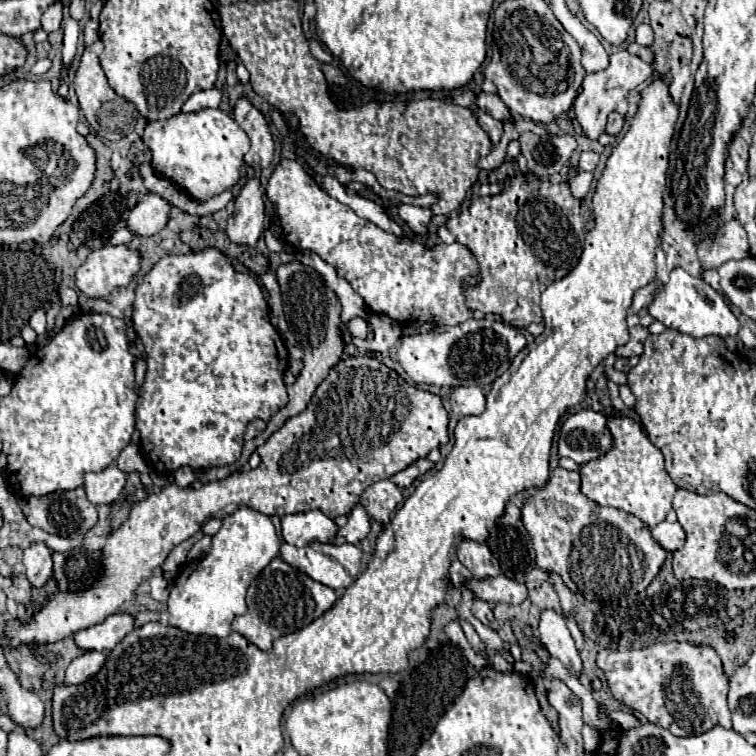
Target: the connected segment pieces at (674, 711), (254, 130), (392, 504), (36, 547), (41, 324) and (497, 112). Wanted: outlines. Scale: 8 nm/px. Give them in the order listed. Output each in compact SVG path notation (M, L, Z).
M667 641L637 651L601 649L597 655L597 667L605 673L615 701L631 711L639 711L649 723L669 729L677 737L701 735L717 725L731 729L731 713L727 709L729 681L713 647Z
M239 97L233 109L233 117L251 139L251 149L245 155L245 163L257 169L267 167L273 159L275 143L263 113L247 97Z
M377 481L371 487L365 489L361 495L361 505L369 513L371 519L379 521L383 527L387 527L391 513L397 509L397 505L403 501L401 489L391 481Z
M33 543L23 549L23 565L25 575L33 587L43 587L53 573L51 549L45 543Z
M37 309L33 317L29 319L29 325L35 329L37 335L43 335L45 333L45 309Z
M475 89L477 93L477 97L475 97L475 103L483 109L483 111L487 111L487 113L491 113L495 119L499 119L499 121L503 121L503 119L507 119L507 107L503 105L503 101L497 97L497 95L489 95L489 93L483 93L483 91L479 91L479 89Z

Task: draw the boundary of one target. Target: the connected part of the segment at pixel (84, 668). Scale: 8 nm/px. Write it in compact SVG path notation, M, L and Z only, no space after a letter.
M85 651L83 655L79 655L77 659L73 659L67 667L65 673L65 683L67 685L79 685L85 683L89 677L93 677L105 663L105 653L99 651Z

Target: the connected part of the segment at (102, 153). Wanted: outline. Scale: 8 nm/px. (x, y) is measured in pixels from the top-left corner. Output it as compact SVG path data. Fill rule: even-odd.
M93 131L89 133L87 141L89 141L89 145L95 149L95 153L97 153L97 173L95 173L95 181L93 181L93 185L89 187L89 191L75 203L71 217L57 229L57 235L61 235L61 233L69 233L73 221L77 219L77 215L79 215L81 211L85 211L91 203L95 203L99 197L103 197L103 195L109 191L109 183L111 183L111 179L113 179L113 169L111 169L111 149L109 149L103 141L99 141L97 135L95 135Z

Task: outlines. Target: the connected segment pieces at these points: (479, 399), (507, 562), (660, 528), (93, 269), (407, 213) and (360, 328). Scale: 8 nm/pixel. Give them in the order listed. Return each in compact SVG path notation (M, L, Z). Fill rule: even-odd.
M455 387L449 401L451 411L459 417L481 415L485 411L485 395L479 387Z
M507 503L505 513L497 519L497 527L491 527L489 531L487 545L499 559L503 575L519 583L525 581L525 571L535 563L535 551L515 503Z
M661 521L659 525L655 525L651 529L651 535L653 539L665 549L665 551L677 551L683 547L685 543L685 531L679 523L667 523L667 521Z
M107 245L89 253L87 261L75 271L75 287L87 297L105 299L113 289L125 287L131 283L135 273L139 271L139 253L127 249L125 245Z
M399 205L399 217L409 225L415 235L427 235L427 225L433 217L431 209L415 207L415 205Z
M357 317L357 319L353 319L349 325L351 325L349 329L351 329L351 333L353 333L355 337L361 337L361 339L365 339L365 337L367 337L369 325L367 325L367 321L365 321L365 319L359 319L359 317Z

